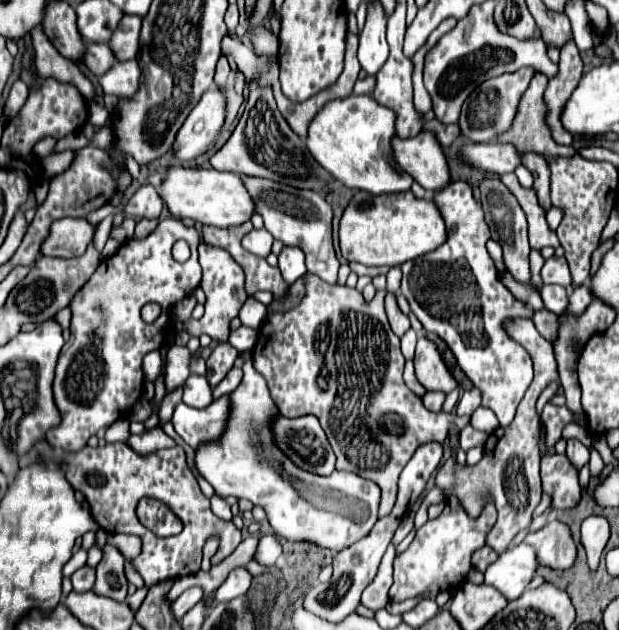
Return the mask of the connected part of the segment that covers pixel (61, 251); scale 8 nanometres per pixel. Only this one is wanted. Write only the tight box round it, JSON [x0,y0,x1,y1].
[40,219,94,257]

